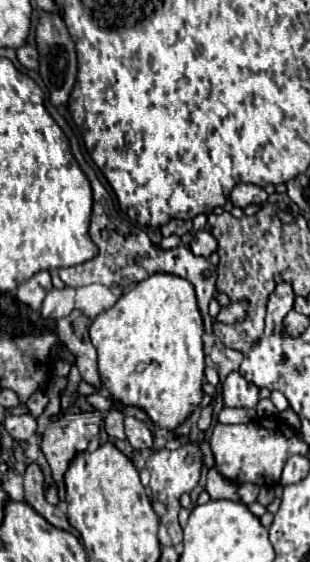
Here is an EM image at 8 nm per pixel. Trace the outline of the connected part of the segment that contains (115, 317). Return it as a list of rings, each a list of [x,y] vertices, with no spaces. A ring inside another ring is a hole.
[[[157,273],[137,283],[129,293],[119,297],[115,307],[97,315],[89,329],[91,341],[99,355],[99,375],[109,393],[125,405],[143,409],[155,425],[165,427],[169,431],[181,425],[201,403],[201,385],[205,369],[205,355],[201,343],[203,333],[205,329],[197,307],[195,287],[187,279],[167,273]]]

